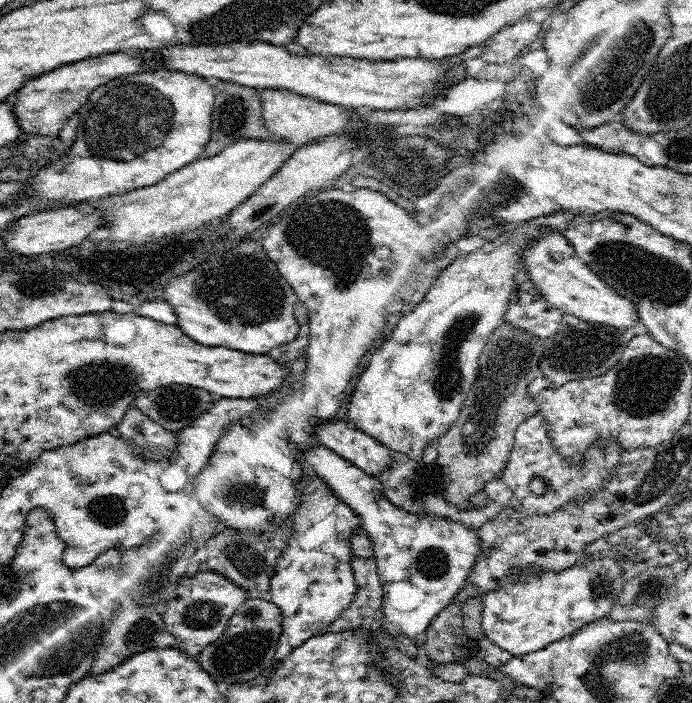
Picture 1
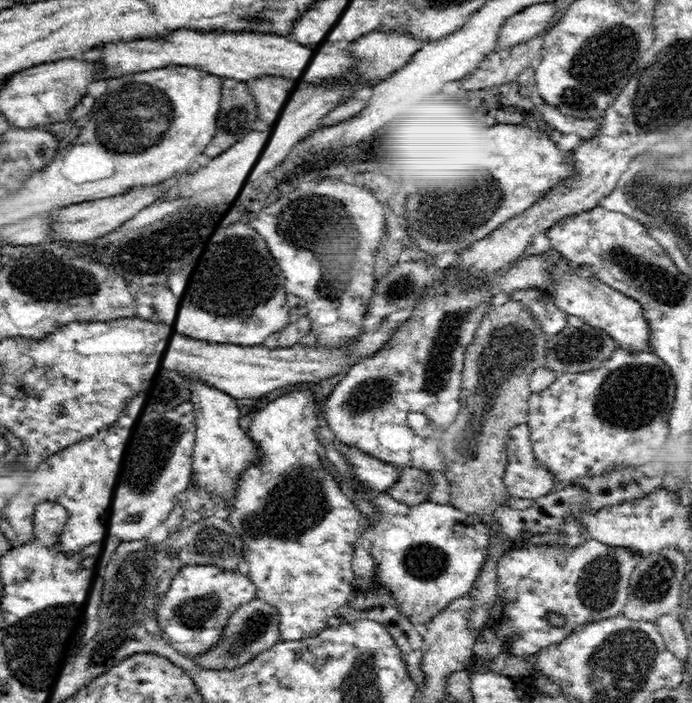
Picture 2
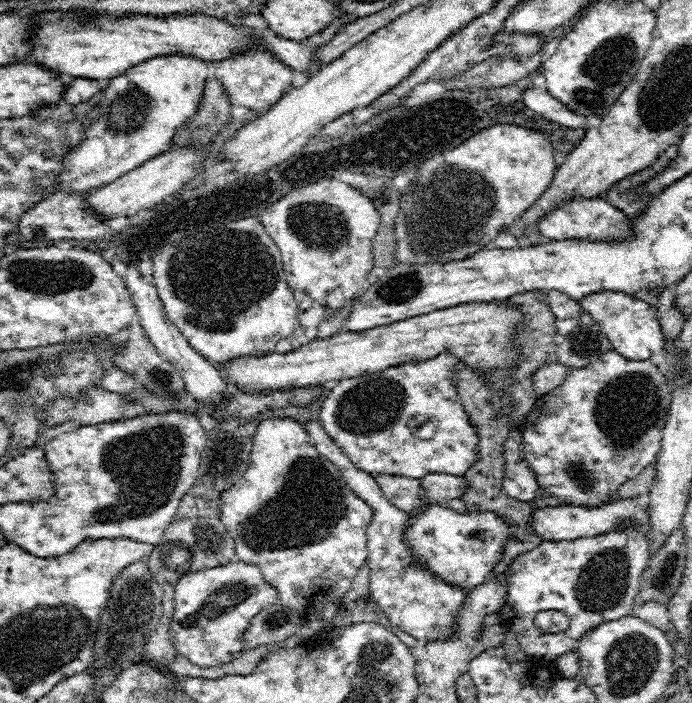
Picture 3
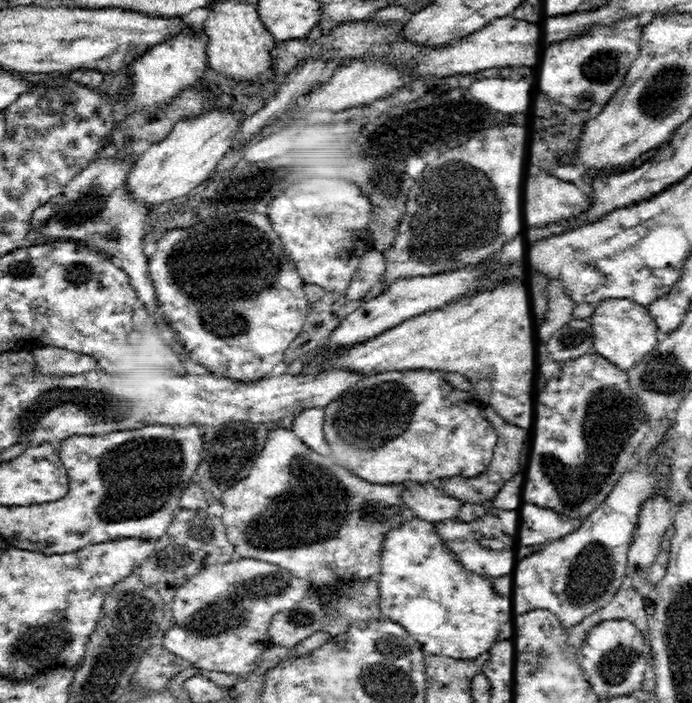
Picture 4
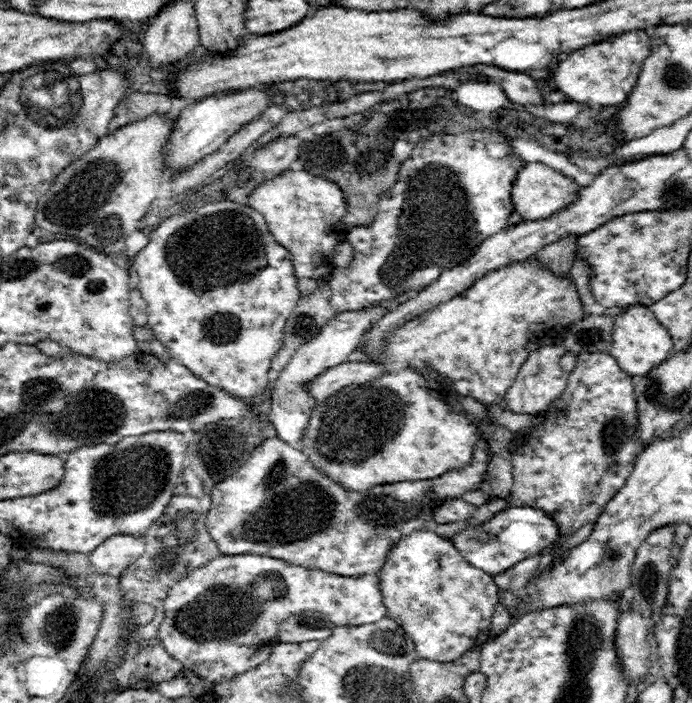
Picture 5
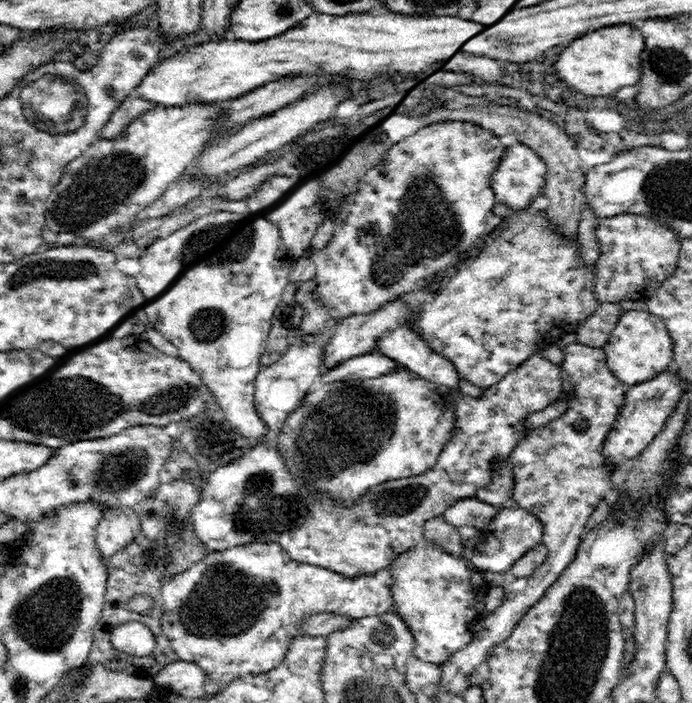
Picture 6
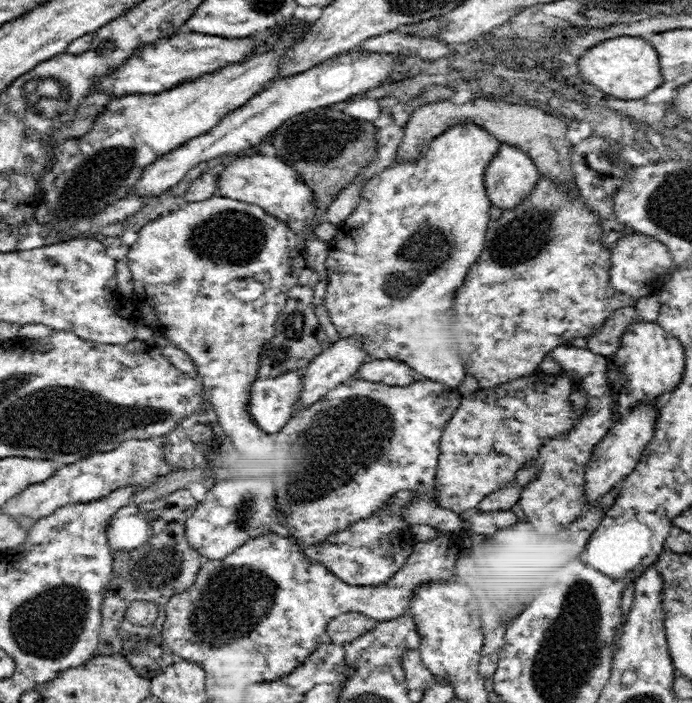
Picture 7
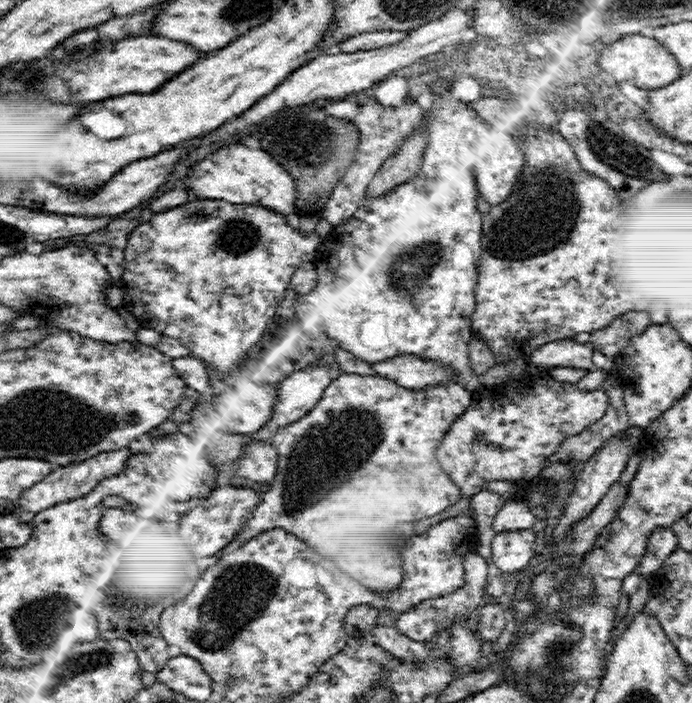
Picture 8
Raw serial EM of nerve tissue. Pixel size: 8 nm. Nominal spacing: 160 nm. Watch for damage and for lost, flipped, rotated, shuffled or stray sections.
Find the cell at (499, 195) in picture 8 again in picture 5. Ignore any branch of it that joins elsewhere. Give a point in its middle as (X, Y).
(538, 191)

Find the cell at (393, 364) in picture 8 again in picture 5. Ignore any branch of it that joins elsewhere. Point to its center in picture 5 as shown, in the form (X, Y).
(333, 380)

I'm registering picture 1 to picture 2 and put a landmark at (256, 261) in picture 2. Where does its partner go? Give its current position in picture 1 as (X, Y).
(260, 267)

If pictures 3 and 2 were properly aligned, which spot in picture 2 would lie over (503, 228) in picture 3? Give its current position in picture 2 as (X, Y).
(499, 226)

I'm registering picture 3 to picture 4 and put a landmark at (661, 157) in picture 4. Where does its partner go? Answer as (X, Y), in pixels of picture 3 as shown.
(669, 157)

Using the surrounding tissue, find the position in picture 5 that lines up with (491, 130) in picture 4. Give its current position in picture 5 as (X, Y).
(474, 129)

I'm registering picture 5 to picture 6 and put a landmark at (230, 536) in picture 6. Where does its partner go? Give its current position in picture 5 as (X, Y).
(234, 541)

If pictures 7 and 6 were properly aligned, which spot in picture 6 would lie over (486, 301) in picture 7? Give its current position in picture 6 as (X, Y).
(480, 293)

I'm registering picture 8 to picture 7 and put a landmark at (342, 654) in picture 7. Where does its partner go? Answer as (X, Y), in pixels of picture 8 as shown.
(345, 650)

